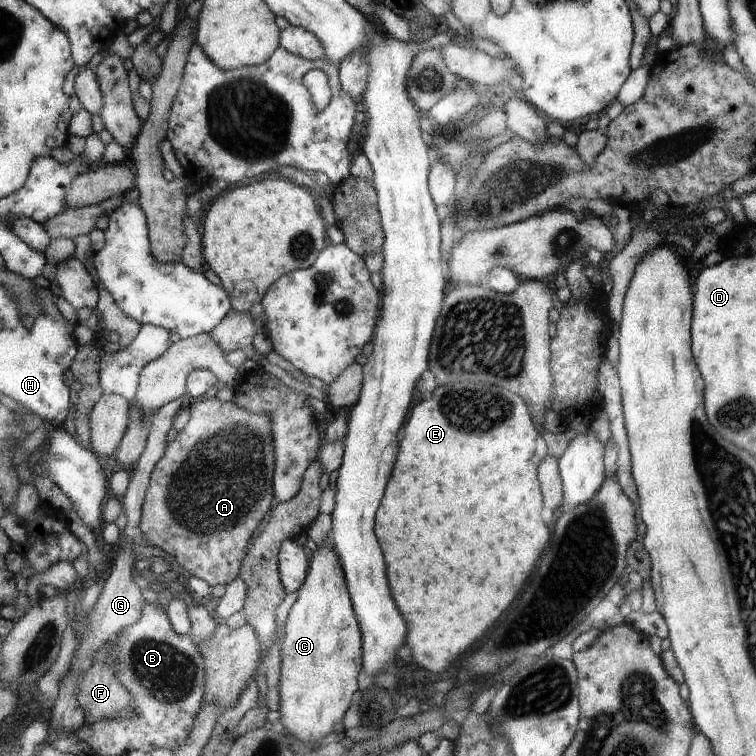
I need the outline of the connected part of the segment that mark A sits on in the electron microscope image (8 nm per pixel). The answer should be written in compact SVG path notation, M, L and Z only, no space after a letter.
M217 397L194 404L191 408L191 418L186 426L177 434L174 441L168 444L163 458L157 463L151 475L150 485L142 506L141 530L150 542L171 556L172 566L178 568L186 578L193 576L203 579L211 587L217 584L231 584L239 578L242 572L243 560L248 555L251 541L258 533L269 513L276 505L274 493L274 479L276 477L279 454L274 450L274 434L272 433L272 419L267 415L256 415L247 409L236 405L233 400L221 402Z

